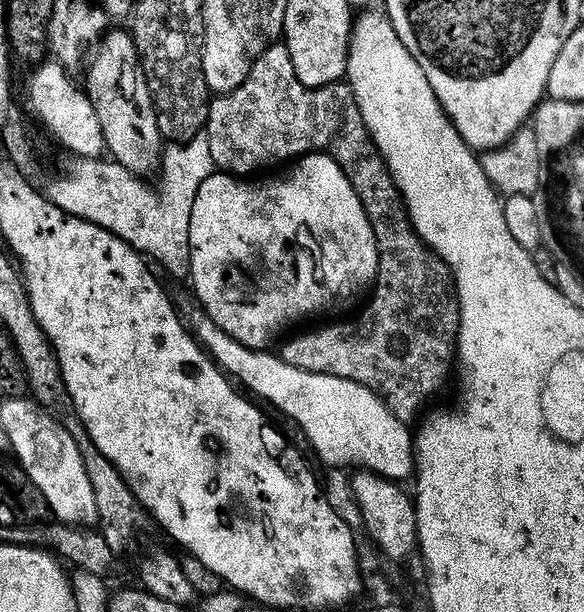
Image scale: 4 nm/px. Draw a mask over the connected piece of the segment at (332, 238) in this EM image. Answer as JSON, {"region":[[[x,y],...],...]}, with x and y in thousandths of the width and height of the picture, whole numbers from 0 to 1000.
{"region":[[[536,248],[512,257],[495,275],[500,276],[488,288],[479,288],[474,294],[452,294],[447,301],[430,301],[433,297],[430,292],[406,291],[392,283],[370,278],[339,306],[332,322],[332,337],[325,345],[325,462],[329,461],[329,471],[336,475],[337,487],[342,489],[341,502],[394,552],[404,554],[425,569],[457,570],[462,564],[459,560],[498,523],[507,523],[512,516],[534,516],[539,510],[555,510],[560,503],[568,503],[574,497],[582,497],[587,490],[613,482],[623,469],[628,472],[644,456],[647,408],[630,351],[623,348],[623,330],[579,271],[579,265],[572,265],[553,248]]]}

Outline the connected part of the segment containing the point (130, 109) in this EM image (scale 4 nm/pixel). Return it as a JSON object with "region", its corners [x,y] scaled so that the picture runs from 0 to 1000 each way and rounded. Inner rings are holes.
{"region":[[[192,49],[173,59],[149,100],[149,111],[147,155],[161,173],[161,186],[168,186],[183,253],[231,284],[265,283],[276,260],[277,224],[224,57],[217,51]]]}

